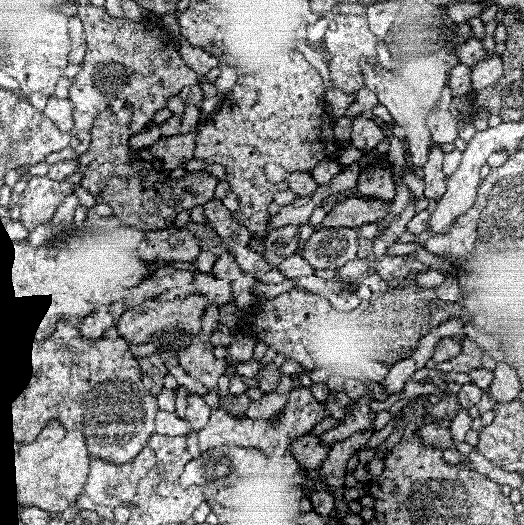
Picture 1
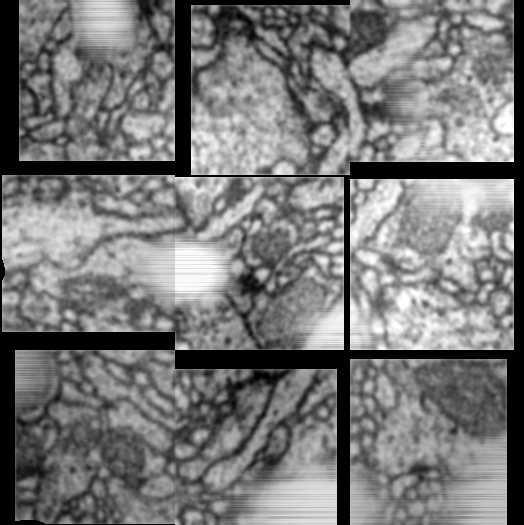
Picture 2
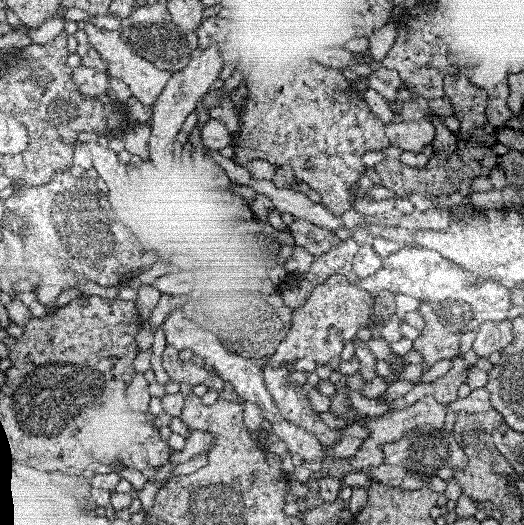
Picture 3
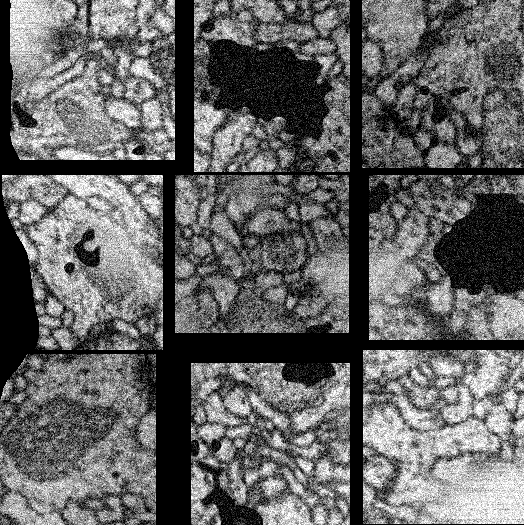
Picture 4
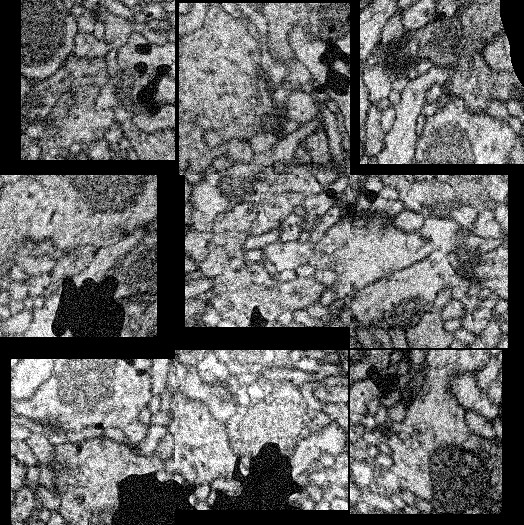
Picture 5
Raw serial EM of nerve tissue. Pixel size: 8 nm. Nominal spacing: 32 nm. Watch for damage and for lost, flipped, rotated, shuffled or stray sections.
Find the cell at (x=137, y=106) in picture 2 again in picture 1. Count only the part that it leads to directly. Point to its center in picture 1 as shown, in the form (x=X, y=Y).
(x=169, y=129)

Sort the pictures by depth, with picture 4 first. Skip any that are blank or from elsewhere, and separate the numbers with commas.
4, 1, 5, 3, 2

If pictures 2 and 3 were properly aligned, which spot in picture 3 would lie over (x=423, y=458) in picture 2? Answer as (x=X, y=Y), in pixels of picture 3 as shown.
(x=109, y=453)

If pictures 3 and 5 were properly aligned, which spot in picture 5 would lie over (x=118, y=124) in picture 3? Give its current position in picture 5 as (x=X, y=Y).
(x=394, y=65)

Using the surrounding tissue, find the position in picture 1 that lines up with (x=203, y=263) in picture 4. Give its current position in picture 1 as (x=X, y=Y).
(x=417, y=240)

